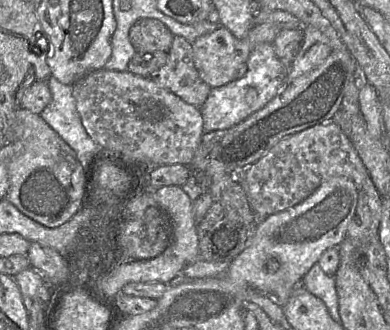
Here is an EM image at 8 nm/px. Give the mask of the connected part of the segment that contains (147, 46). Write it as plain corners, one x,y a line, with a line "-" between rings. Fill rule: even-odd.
158,19
137,20
129,31
130,42
137,53
169,52
173,35

